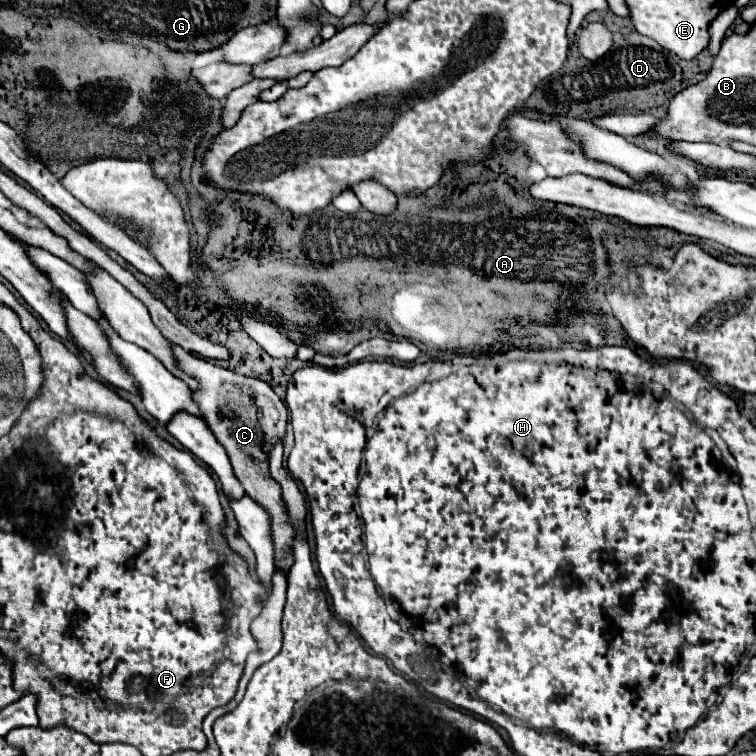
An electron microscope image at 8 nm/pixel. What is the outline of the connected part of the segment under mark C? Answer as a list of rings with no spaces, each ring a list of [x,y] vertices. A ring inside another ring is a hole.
[[[172,345],[172,355],[176,357],[176,367],[184,371],[188,377],[198,381],[198,389],[190,391],[196,401],[202,419],[212,429],[216,441],[226,449],[232,469],[236,471],[238,481],[244,485],[246,493],[256,499],[260,505],[268,509],[272,515],[272,537],[276,547],[276,567],[288,571],[292,565],[292,525],[286,519],[284,505],[280,501],[280,485],[268,473],[268,459],[272,445],[282,441],[288,425],[288,409],[284,401],[274,393],[274,389],[256,377],[246,377],[236,371],[218,367],[208,363],[206,359],[198,359],[196,355],[180,349],[180,345]]]

